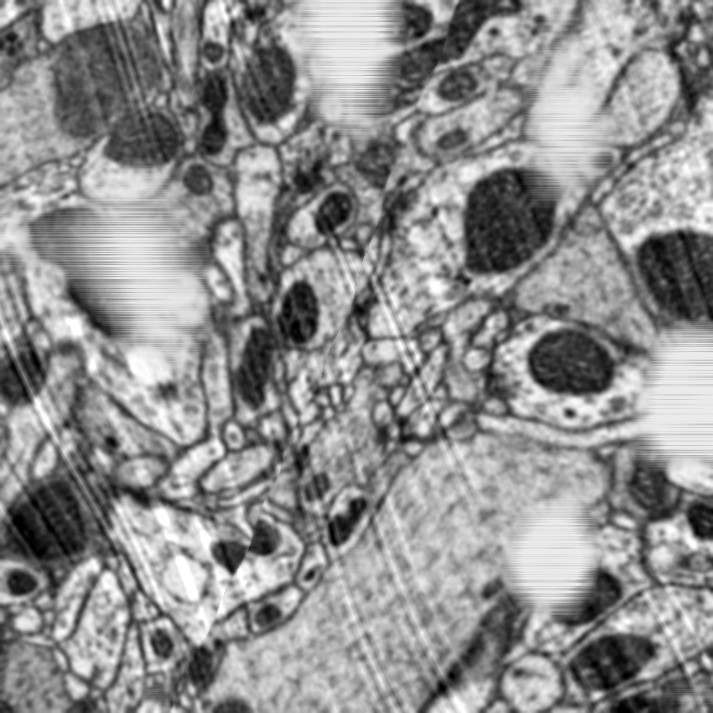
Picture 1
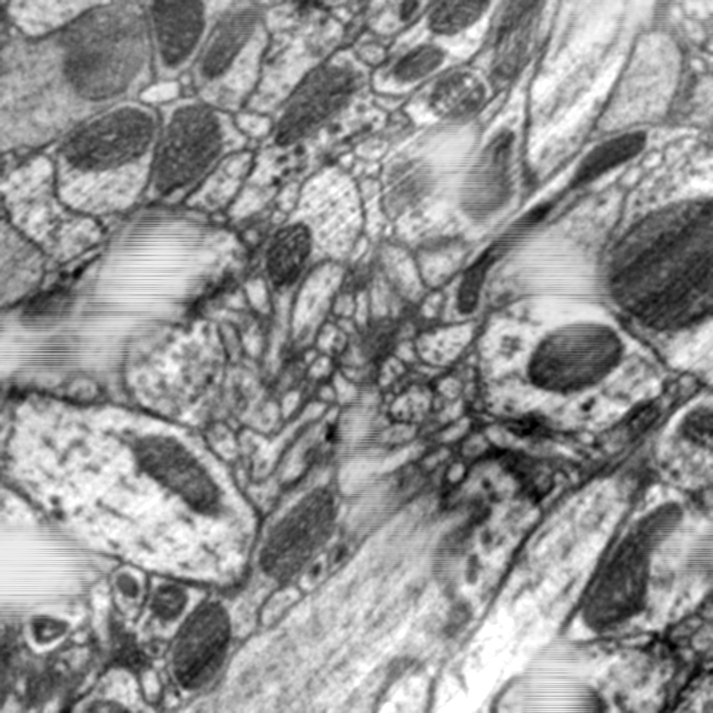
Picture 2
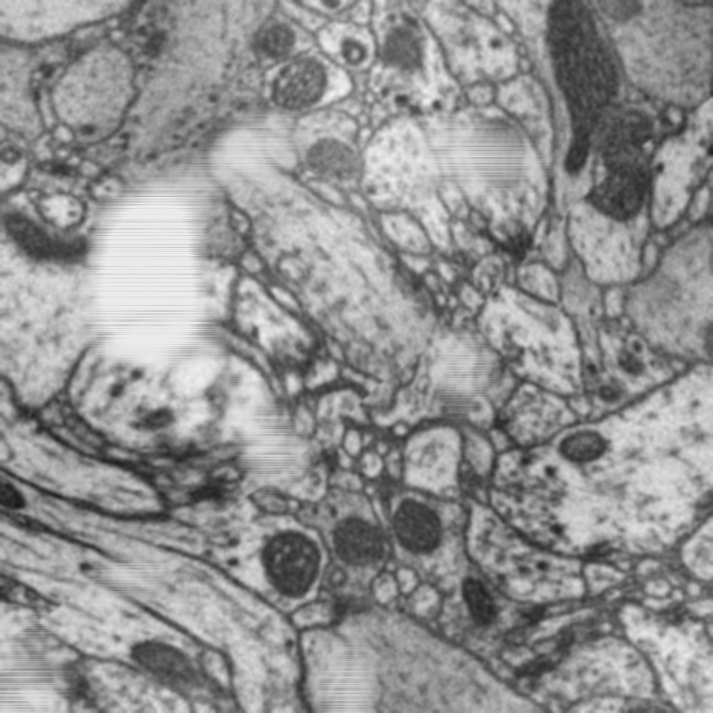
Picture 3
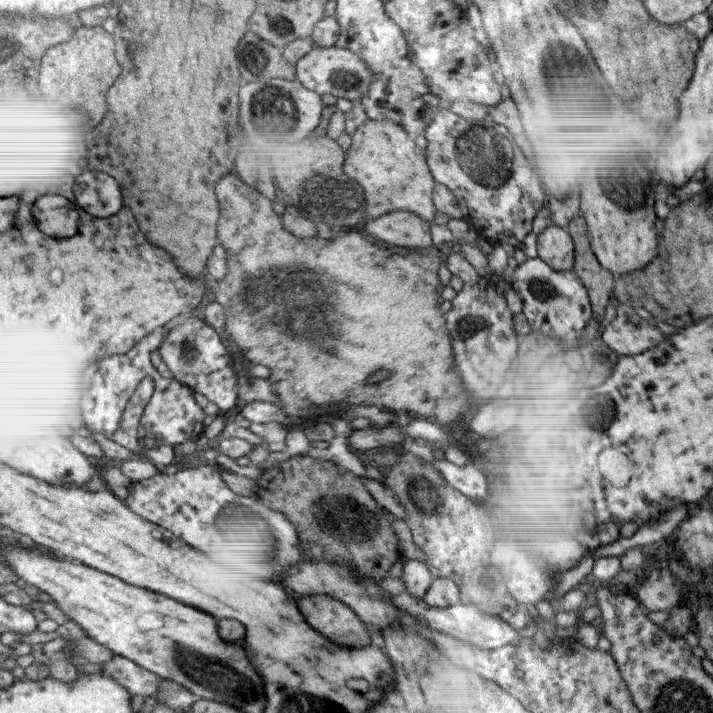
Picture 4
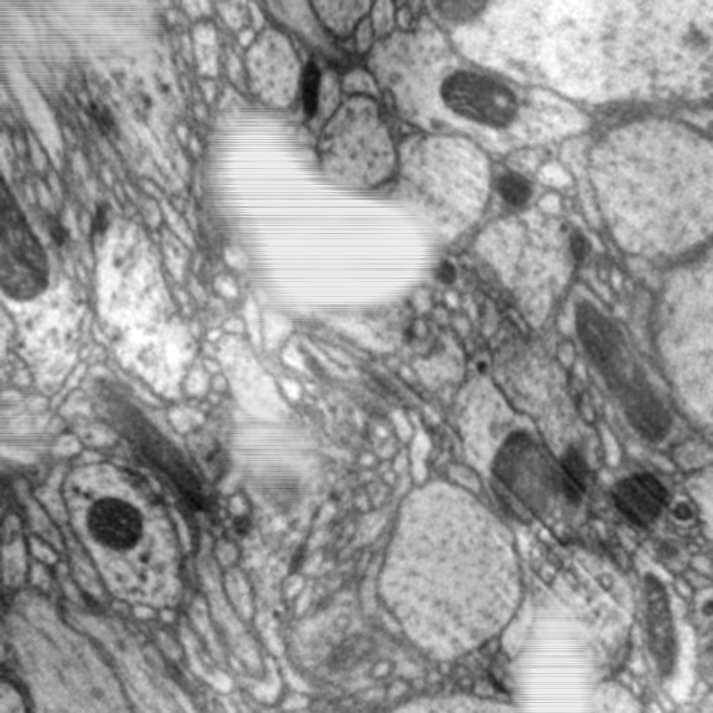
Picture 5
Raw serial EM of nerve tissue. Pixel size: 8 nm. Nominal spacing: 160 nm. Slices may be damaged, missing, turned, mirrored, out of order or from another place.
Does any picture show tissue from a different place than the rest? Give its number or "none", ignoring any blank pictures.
5

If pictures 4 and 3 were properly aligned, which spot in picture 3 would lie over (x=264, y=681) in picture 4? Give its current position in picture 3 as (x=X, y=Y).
(x=267, y=702)

